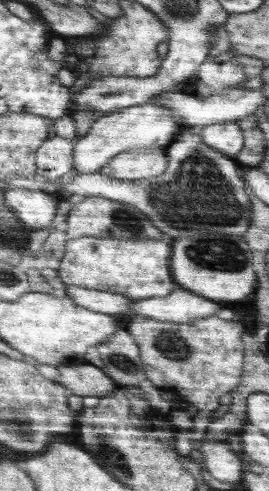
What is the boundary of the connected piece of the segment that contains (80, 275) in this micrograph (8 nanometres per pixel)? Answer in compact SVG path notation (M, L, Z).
M113 236L68 239L65 254L57 268L65 285L117 293L135 301L171 294L177 284L169 272L171 246L159 240L117 239Z

